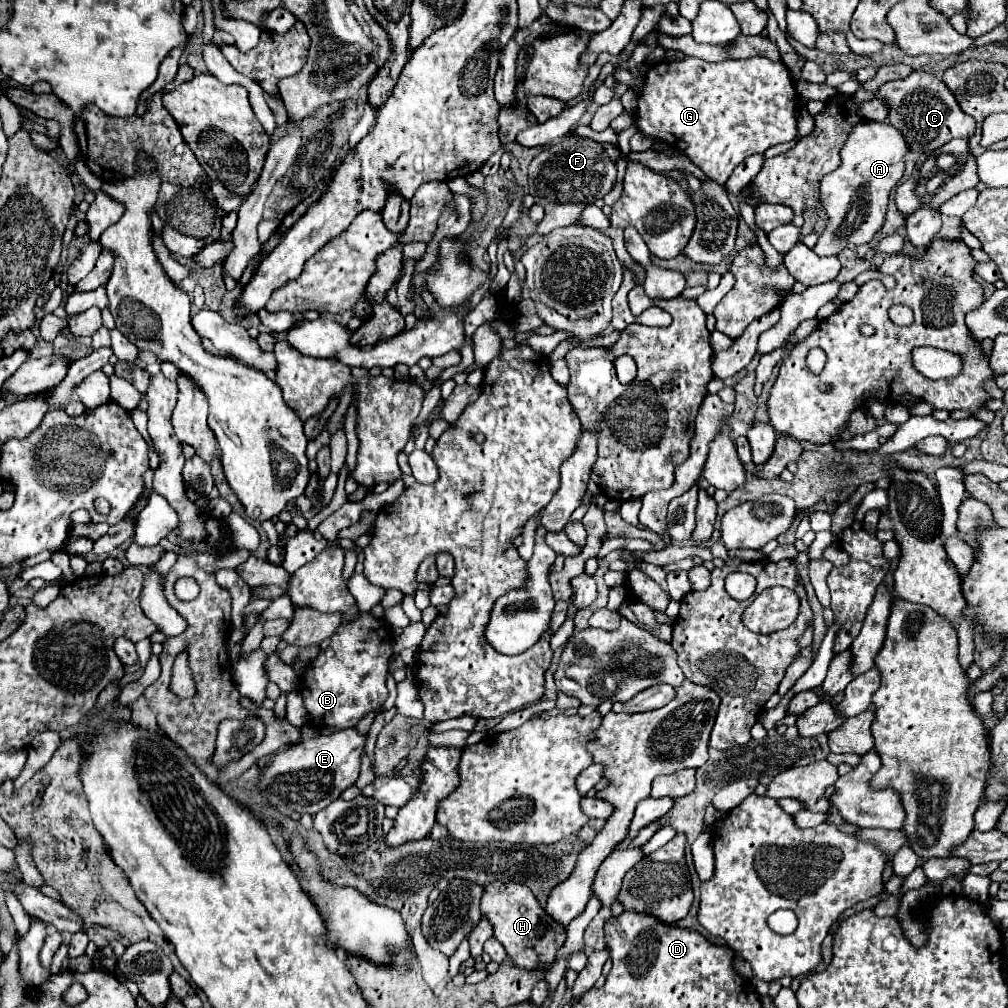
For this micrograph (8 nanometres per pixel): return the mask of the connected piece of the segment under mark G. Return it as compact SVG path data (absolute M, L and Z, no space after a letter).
M685 56L683 60L657 62L647 70L645 84L639 92L639 106L635 126L639 132L653 140L675 146L689 156L711 180L725 184L731 172L749 156L763 154L767 148L797 138L797 104L799 96L787 66L779 60L747 58L747 60L721 60L705 62Z

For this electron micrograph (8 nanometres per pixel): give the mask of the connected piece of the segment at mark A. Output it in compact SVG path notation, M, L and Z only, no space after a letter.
M859 122L855 128L851 128L851 134L841 150L841 166L833 170L831 174L823 176L821 180L821 206L829 214L829 226L825 228L823 236L819 238L815 246L815 254L829 256L841 252L849 242L853 246L861 246L873 240L873 236L881 230L887 214L887 202L891 188L901 180L905 172L905 154L909 152L907 140L903 140L901 132L897 128L891 128L889 122Z

